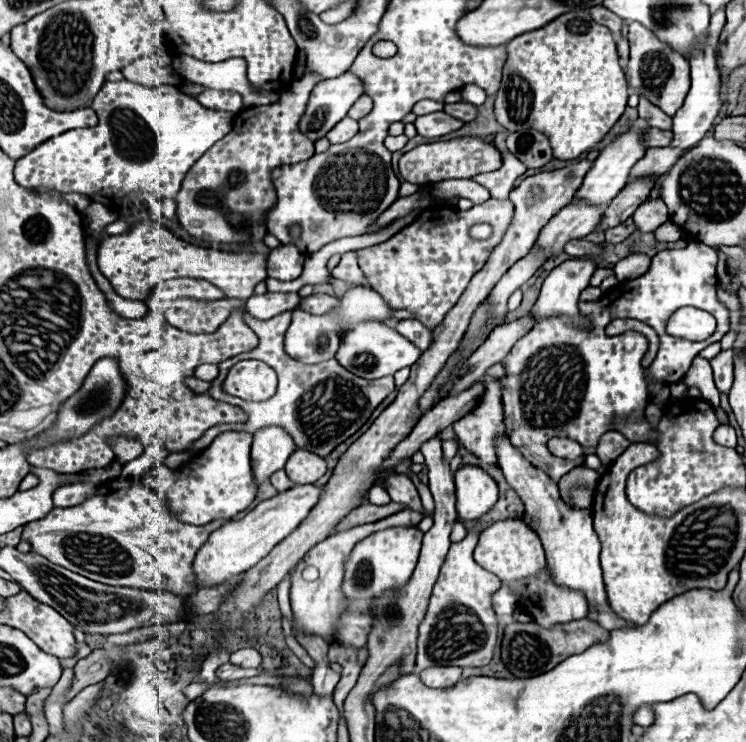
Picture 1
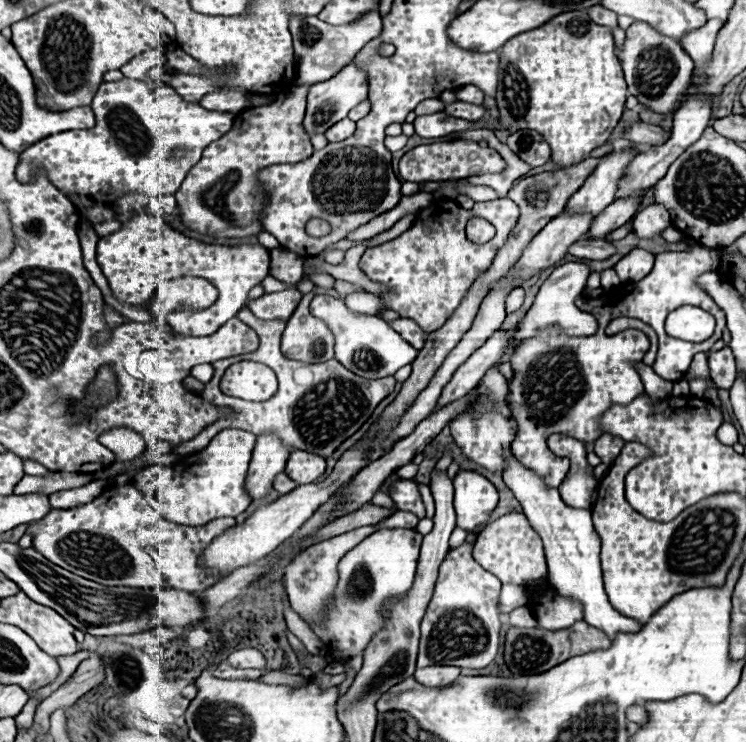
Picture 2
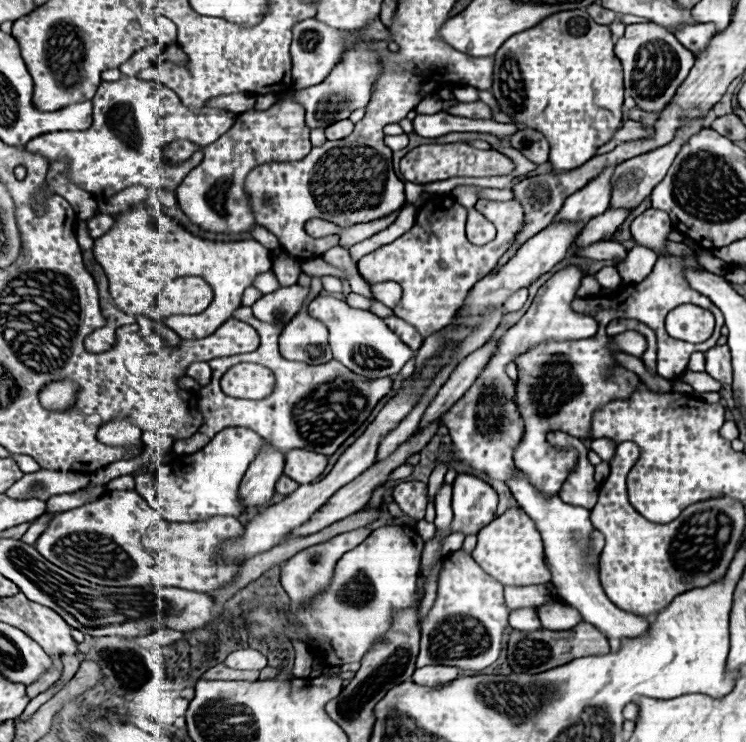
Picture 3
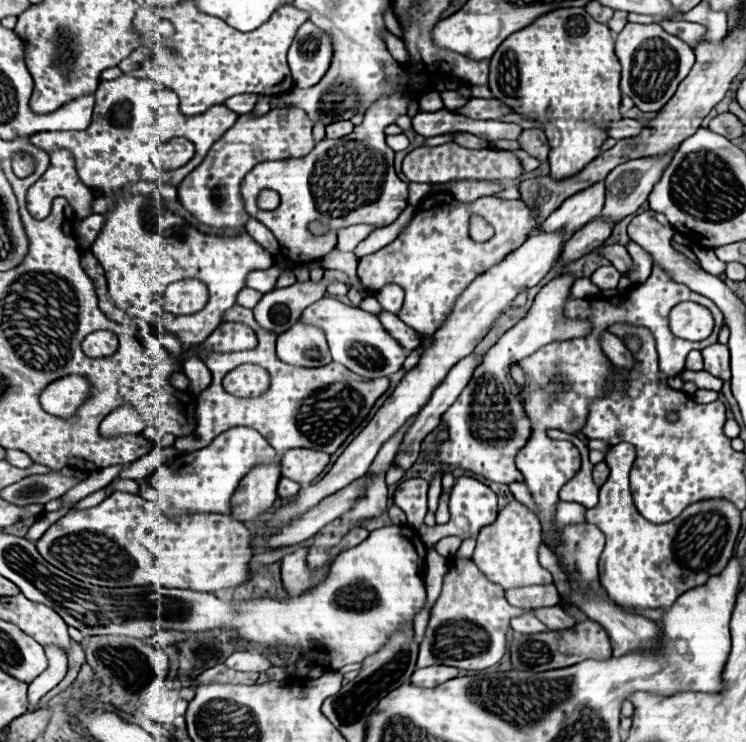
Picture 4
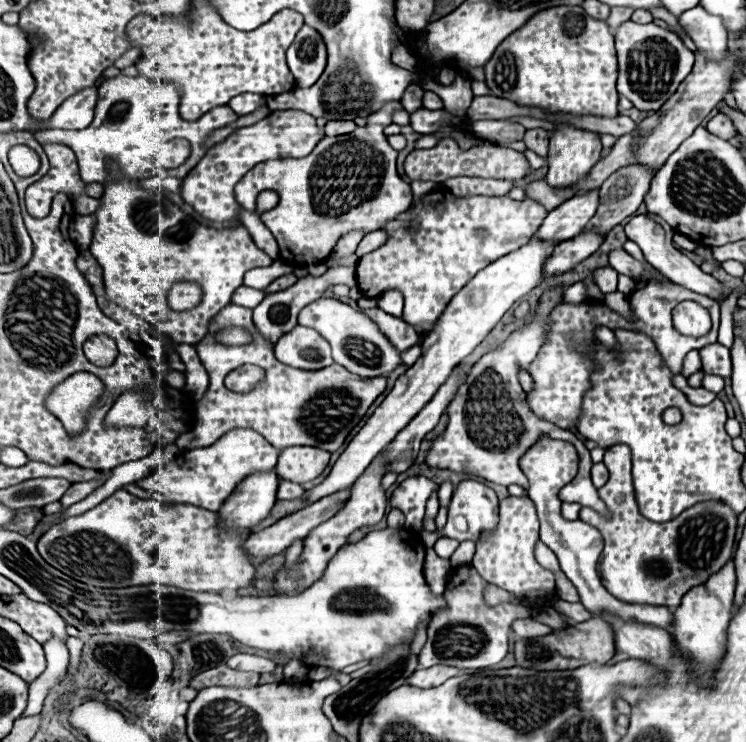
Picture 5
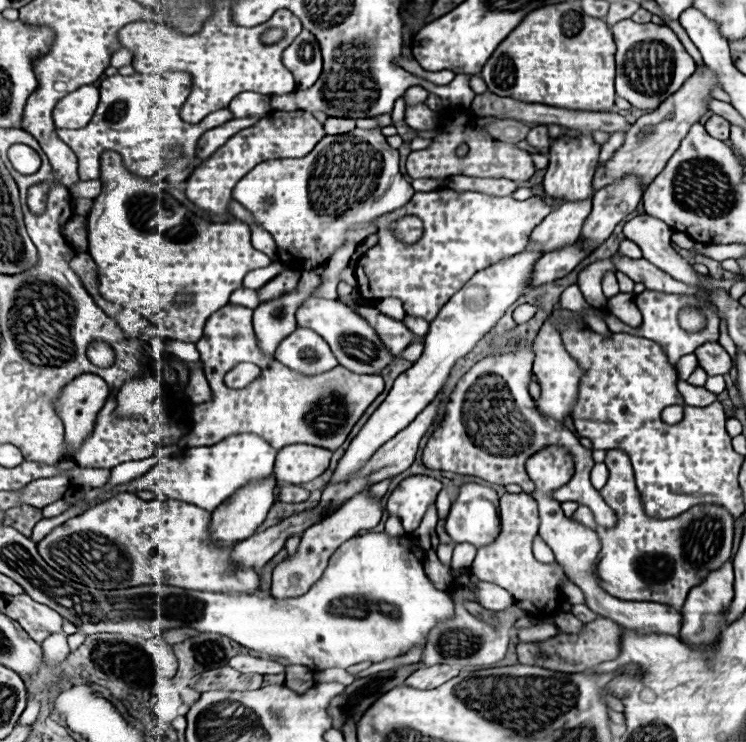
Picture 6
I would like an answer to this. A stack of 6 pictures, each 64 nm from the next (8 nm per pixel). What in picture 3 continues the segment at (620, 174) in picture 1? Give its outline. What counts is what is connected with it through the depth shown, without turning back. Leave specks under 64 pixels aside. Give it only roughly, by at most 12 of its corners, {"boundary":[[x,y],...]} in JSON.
{"boundary":[[610,176],[574,192],[556,222],[588,222],[608,210]]}

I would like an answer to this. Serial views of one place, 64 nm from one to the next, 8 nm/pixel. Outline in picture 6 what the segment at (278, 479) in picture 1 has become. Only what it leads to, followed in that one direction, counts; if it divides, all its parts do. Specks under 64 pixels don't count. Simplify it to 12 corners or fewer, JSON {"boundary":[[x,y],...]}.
{"boundary":[[282,486],[280,500],[288,504],[308,500],[310,492],[300,486]]}

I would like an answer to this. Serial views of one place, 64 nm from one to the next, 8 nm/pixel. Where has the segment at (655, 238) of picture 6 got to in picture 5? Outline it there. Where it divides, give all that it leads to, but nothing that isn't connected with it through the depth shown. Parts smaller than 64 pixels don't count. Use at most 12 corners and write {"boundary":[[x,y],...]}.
{"boundary":[[634,216],[626,236],[674,284],[726,298],[720,282],[672,246],[674,228]]}

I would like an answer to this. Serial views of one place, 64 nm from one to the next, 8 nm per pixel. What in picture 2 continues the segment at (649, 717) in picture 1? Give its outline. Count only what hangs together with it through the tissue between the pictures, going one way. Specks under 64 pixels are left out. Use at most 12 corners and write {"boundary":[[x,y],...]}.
{"boundary":[[638,704],[626,710],[630,722],[646,724],[646,712]]}

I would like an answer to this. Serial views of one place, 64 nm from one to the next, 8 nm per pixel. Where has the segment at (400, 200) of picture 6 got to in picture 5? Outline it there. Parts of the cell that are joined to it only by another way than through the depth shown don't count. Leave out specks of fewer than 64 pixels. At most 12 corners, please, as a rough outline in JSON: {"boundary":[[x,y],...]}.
{"boundary":[[324,136],[306,158],[256,164],[234,188],[290,266],[332,254],[412,204],[384,136]]}

